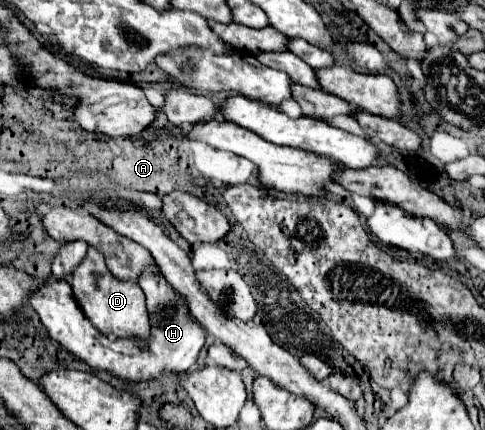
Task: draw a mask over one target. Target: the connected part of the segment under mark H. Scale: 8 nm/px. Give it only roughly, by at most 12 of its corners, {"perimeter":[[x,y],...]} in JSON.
{"perimeter":[[146,267],[150,345],[110,341],[48,277],[30,305],[50,337],[126,381],[192,369],[206,329]]}

